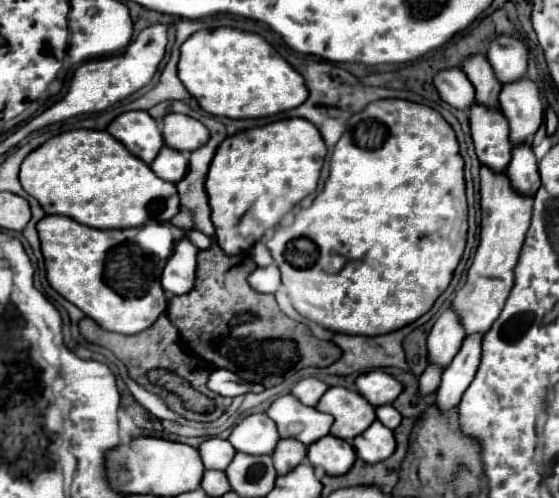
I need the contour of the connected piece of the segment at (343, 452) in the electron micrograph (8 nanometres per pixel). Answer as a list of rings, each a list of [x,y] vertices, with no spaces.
[[[324,435],[308,447],[308,461],[314,467],[322,467],[328,475],[344,475],[356,461],[356,451],[352,443],[336,439],[334,435]]]

